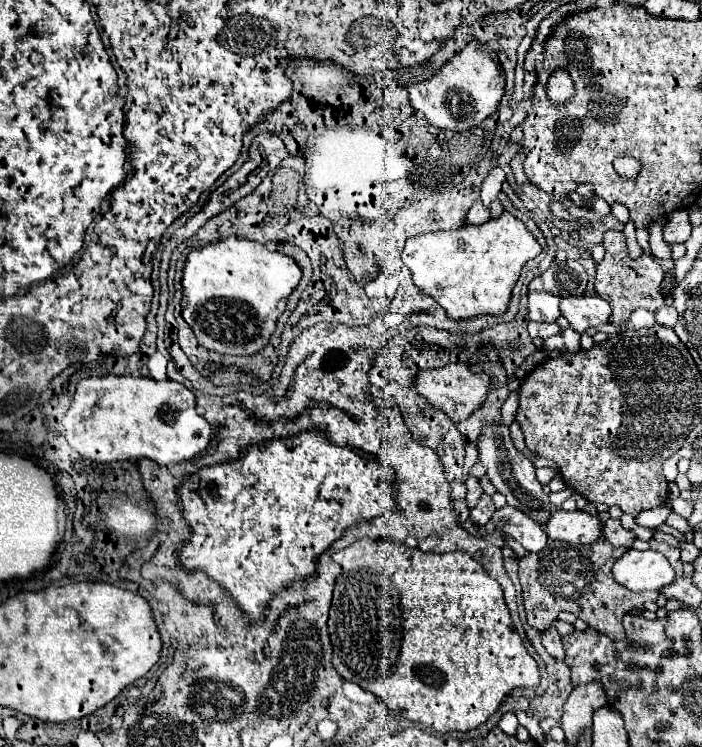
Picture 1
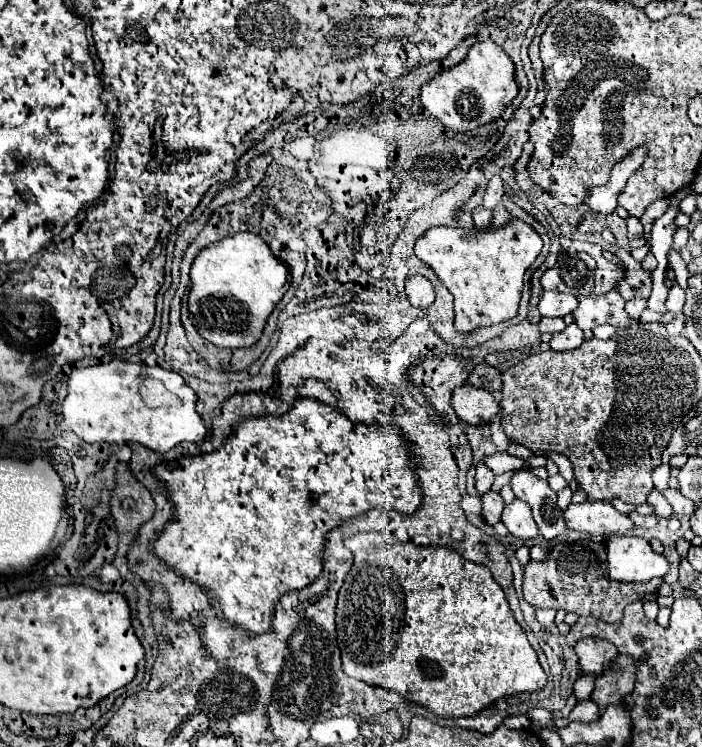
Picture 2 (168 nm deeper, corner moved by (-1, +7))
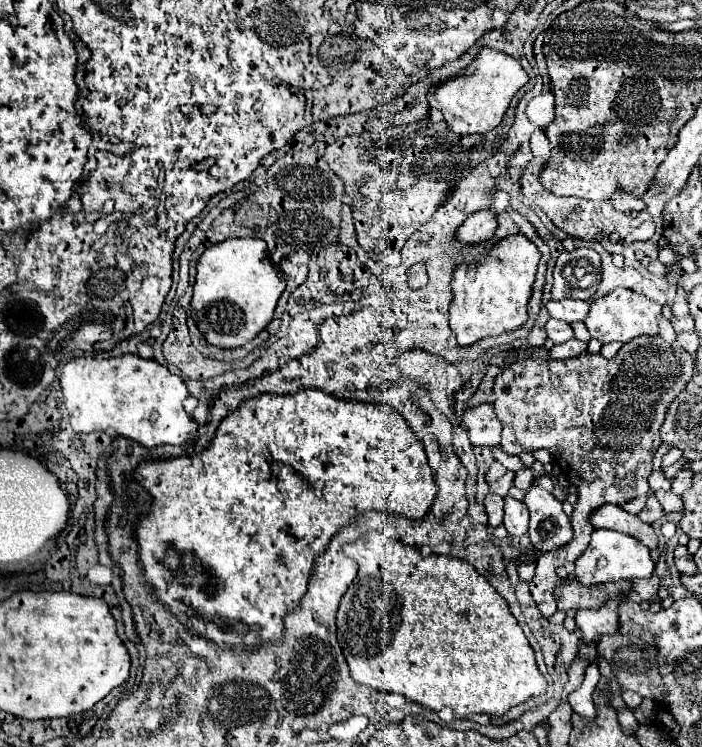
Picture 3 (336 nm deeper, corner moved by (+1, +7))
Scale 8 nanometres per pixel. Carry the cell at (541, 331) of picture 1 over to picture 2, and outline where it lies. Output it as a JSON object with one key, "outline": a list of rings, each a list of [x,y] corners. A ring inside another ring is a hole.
{"outline":[[[542,317],[542,321],[540,321],[540,331],[542,333],[560,333],[560,331],[564,331],[564,327],[566,327],[566,323],[560,317],[556,317],[556,319]]]}

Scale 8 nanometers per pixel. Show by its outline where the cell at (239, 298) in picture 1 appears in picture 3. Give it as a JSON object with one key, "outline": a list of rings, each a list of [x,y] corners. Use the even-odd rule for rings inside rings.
{"outline":[[[228,239],[208,247],[196,265],[192,317],[214,347],[232,349],[252,341],[270,321],[286,287],[282,271],[270,261],[262,239]]]}

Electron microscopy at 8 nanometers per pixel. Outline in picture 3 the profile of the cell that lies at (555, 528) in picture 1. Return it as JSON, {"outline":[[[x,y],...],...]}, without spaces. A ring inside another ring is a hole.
{"outline":[[[602,505],[594,513],[590,513],[590,523],[594,529],[612,529],[618,533],[632,535],[638,541],[642,541],[648,549],[654,549],[658,545],[654,529],[648,523],[640,521],[636,515],[626,513],[618,505]]]}

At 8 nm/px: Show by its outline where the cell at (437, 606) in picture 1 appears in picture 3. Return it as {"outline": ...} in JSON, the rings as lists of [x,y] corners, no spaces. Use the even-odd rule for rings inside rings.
{"outline":[[[368,531],[354,543],[342,545],[342,551],[358,563],[358,575],[338,607],[338,643],[358,683],[378,691],[400,693],[432,711],[450,707],[460,719],[474,713],[504,715],[510,707],[546,693],[546,679],[536,665],[522,627],[510,613],[504,597],[474,565],[450,555],[424,557],[416,547],[378,531]]]}

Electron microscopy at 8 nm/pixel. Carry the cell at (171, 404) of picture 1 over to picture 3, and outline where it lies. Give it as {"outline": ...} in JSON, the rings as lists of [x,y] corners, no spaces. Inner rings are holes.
{"outline":[[[130,353],[110,359],[76,357],[62,367],[60,383],[64,393],[64,405],[70,413],[70,425],[76,433],[94,433],[112,429],[116,435],[128,437],[144,447],[158,447],[158,445],[182,445],[190,441],[198,431],[198,423],[184,411],[182,406],[184,399],[188,397],[184,381],[178,375],[170,373],[164,365],[156,363],[154,359],[142,359]]]}

